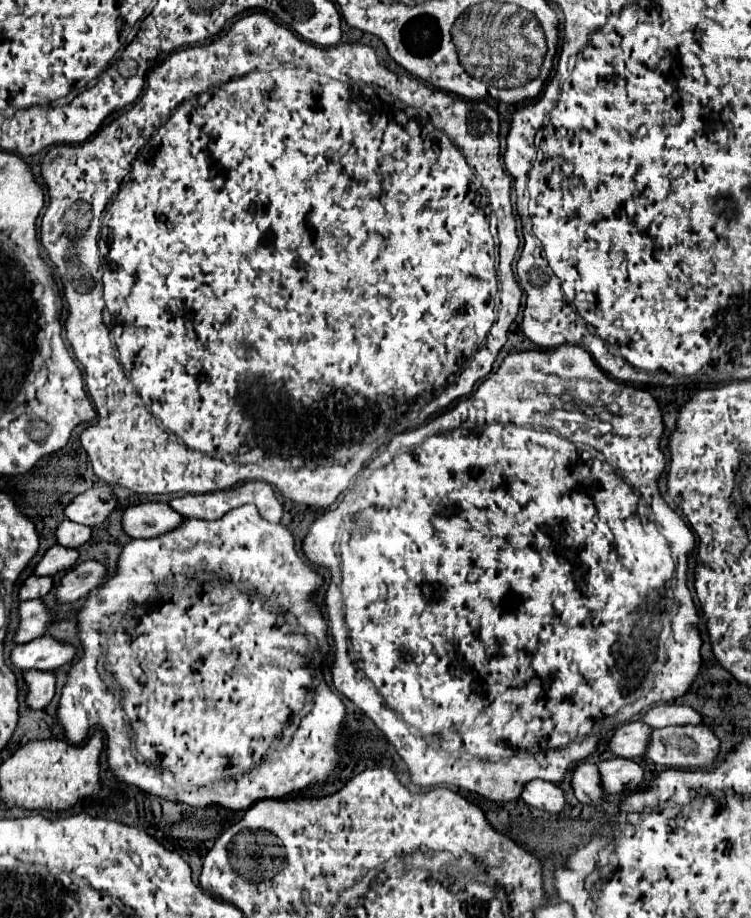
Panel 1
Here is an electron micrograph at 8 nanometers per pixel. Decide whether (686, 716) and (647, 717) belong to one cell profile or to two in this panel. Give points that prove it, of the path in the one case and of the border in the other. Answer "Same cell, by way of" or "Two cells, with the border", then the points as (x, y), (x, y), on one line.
Same cell, by way of (666, 712)

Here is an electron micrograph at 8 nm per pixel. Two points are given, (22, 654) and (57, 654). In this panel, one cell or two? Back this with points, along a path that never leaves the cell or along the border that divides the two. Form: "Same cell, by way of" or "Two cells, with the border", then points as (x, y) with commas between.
Same cell, by way of (38, 649)

